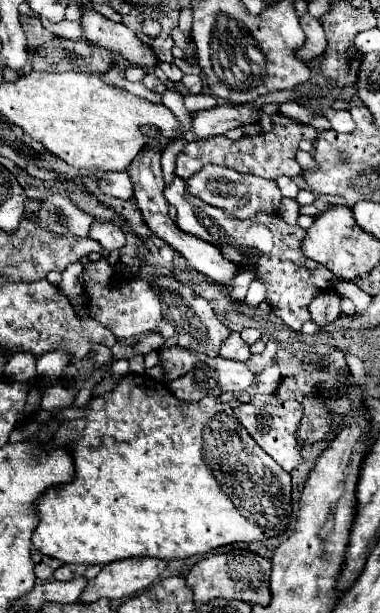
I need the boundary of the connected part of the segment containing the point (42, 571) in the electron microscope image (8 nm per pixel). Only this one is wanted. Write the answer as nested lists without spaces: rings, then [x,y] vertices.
[[[33,552],[31,558],[33,558],[33,564],[35,564],[35,576],[41,578],[41,580],[49,580],[49,578],[53,576],[53,572],[57,570],[57,566],[63,564],[61,560],[43,556],[43,554],[39,554],[39,552]]]

